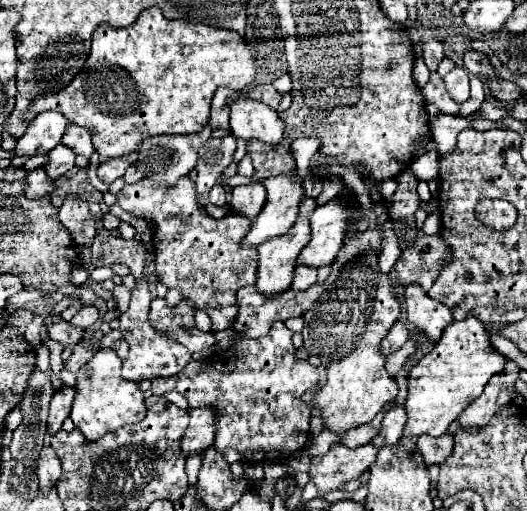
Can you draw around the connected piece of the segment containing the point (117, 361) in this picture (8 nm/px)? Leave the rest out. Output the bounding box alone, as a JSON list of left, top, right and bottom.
[71,350,145,440]

